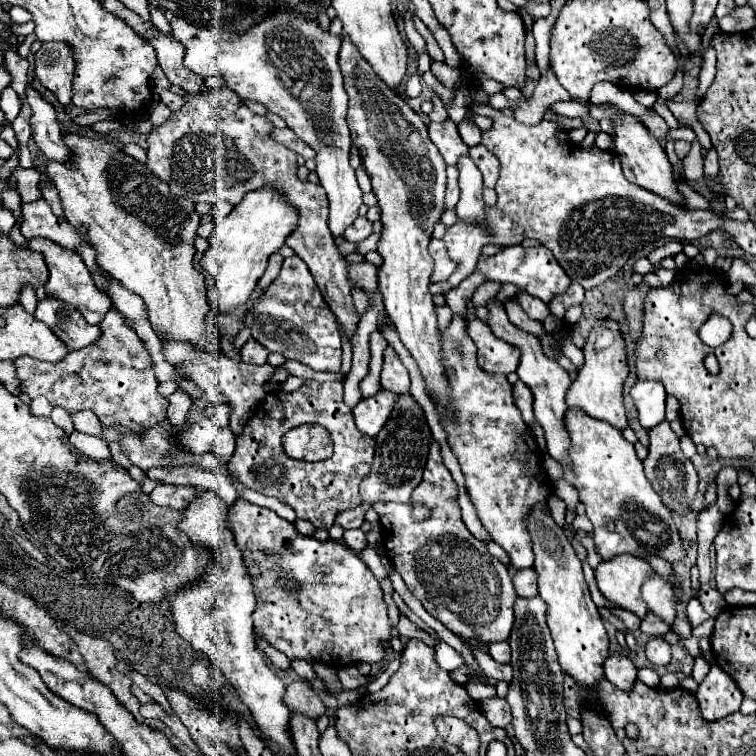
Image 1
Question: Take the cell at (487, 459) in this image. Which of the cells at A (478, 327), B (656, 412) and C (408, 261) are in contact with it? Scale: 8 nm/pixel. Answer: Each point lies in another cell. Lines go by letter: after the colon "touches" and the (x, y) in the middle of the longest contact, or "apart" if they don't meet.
A: touches (476, 356)
B: apart
C: touches (445, 370)

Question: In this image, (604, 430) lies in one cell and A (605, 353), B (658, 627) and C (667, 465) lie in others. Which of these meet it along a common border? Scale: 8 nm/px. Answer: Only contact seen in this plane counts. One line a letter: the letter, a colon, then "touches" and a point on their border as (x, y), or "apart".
A: touches (596, 418)
B: apart
C: touches (654, 488)

